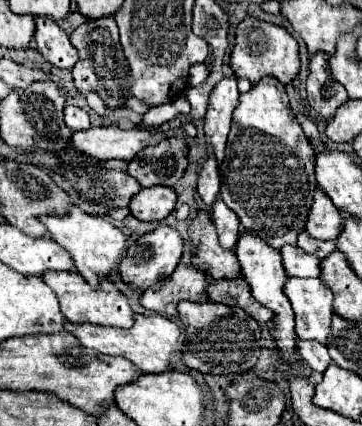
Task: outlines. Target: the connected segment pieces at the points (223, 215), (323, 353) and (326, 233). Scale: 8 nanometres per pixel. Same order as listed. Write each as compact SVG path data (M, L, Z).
M217 197L211 205L211 221L219 231L219 243L227 249L235 249L235 239L239 239L241 223L237 215L223 203L221 197Z
M297 339L297 353L313 371L319 371L319 373L323 373L331 363L327 347L313 339Z
M317 187L313 205L309 209L305 231L315 239L335 239L339 229L343 229L343 217L339 209L331 203L331 199Z

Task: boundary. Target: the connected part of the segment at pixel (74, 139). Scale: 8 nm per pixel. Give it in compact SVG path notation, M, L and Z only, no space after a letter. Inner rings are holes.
M91 127L85 131L73 131L69 145L75 151L81 151L97 161L123 159L131 161L141 149L157 145L165 135L151 129L131 129L123 131L119 127Z

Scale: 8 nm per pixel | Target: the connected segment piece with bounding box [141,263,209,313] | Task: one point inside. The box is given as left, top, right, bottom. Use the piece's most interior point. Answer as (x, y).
(187, 282)

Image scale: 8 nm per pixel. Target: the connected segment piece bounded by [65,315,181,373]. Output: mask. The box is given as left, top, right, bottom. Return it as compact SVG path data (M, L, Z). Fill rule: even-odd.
M135 315L135 325L131 329L99 327L99 325L71 325L65 323L65 329L73 333L85 347L97 349L105 355L119 355L129 359L143 373L165 373L171 369L171 355L177 351L181 329L175 321L163 315Z

